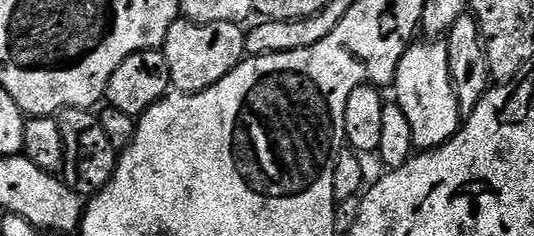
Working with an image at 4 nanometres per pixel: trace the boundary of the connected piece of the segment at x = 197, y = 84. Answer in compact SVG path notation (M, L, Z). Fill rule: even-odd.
M179 19L168 27L166 42L160 51L166 56L172 85L180 93L203 93L228 71L232 71L247 56L243 26L236 21L192 21Z

